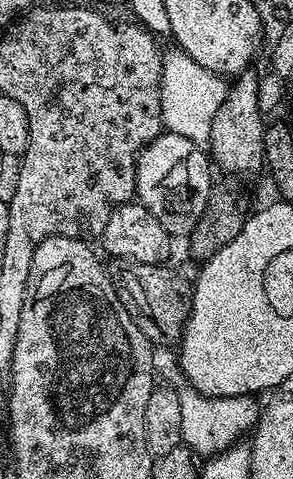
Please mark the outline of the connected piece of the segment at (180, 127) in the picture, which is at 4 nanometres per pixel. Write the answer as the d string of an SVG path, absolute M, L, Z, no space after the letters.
M179 48L166 50L162 56L162 79L160 80L160 106L163 127L176 136L184 136L199 144L210 141L212 120L224 104L228 82L221 74L215 74Z

